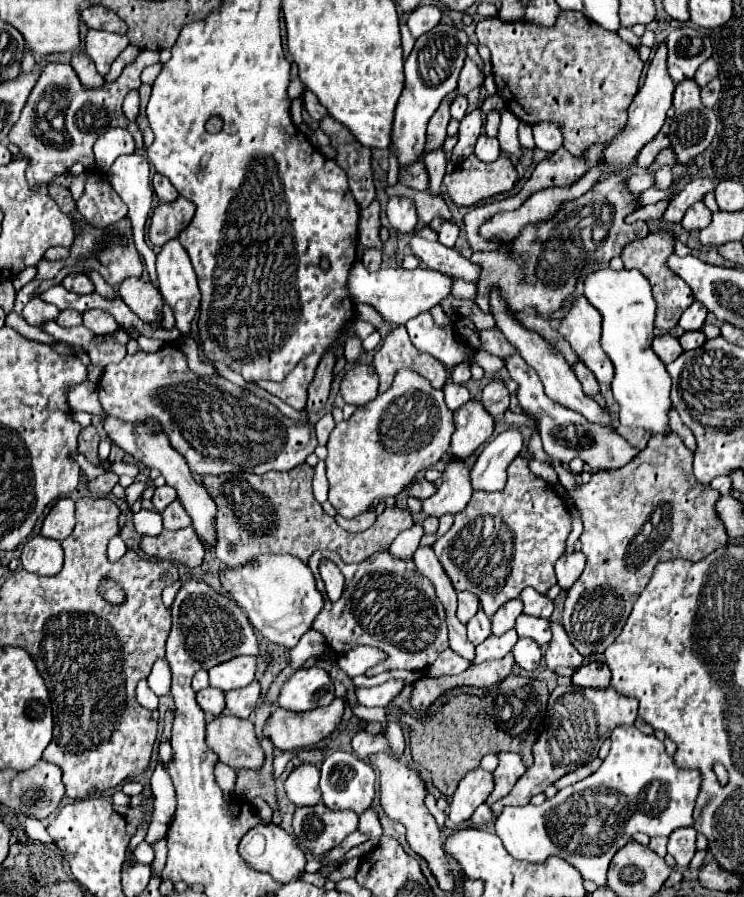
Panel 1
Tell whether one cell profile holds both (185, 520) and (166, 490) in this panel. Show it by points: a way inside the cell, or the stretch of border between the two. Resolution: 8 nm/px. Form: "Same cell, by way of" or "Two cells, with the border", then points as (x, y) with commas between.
Two cells, with the border (161, 513), (173, 501), (178, 500)

